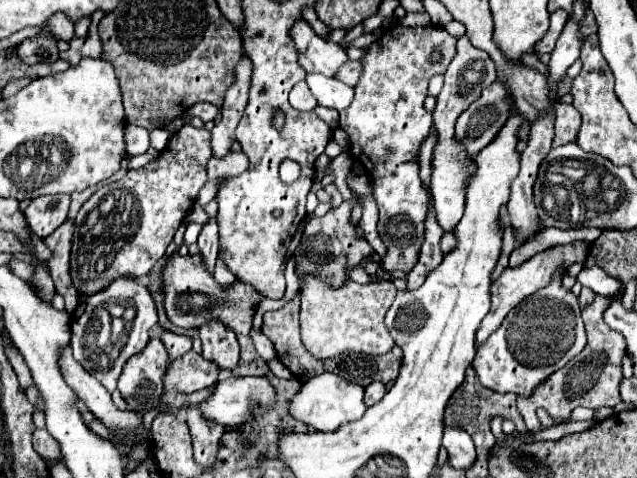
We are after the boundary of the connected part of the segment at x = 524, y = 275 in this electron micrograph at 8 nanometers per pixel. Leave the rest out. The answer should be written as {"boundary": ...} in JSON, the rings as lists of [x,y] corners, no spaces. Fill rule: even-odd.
{"boundary":[[[574,242],[574,244],[566,244],[566,246],[558,246],[558,248],[552,248],[552,250],[544,250],[544,252],[538,252],[534,254],[530,260],[526,260],[524,264],[516,266],[516,268],[506,268],[502,272],[502,276],[492,284],[490,288],[490,294],[492,294],[492,308],[490,312],[486,314],[486,318],[480,322],[478,330],[476,330],[476,346],[480,346],[482,342],[486,342],[486,338],[500,326],[500,322],[506,318],[506,314],[518,306],[526,296],[534,294],[534,290],[546,286],[546,282],[554,276],[554,272],[560,268],[560,266],[570,266],[574,262],[584,262],[586,260],[586,246],[584,242]]]}

